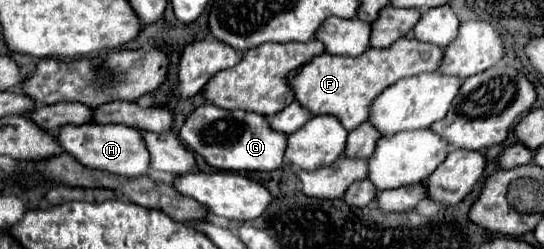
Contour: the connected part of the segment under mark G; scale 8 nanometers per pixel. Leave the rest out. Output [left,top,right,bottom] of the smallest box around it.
[180,105,286,171]

